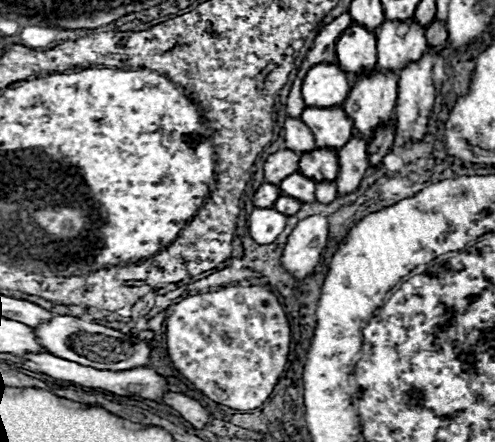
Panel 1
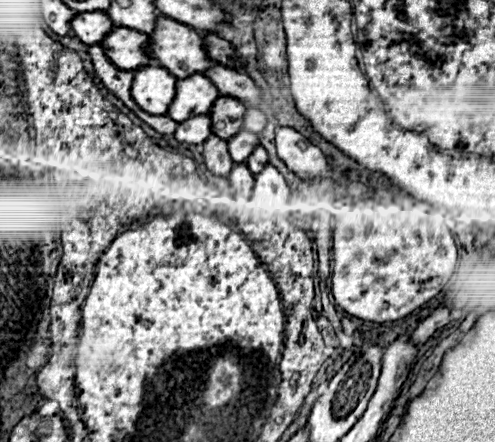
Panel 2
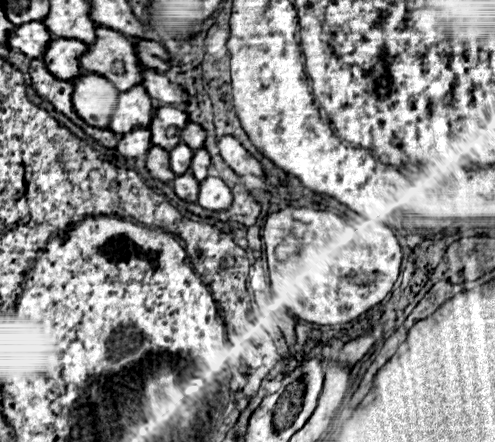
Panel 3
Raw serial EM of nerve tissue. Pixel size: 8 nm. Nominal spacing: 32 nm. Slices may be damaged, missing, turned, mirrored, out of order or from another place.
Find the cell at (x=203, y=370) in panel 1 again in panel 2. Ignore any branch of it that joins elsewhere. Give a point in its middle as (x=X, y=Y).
(x=389, y=259)

